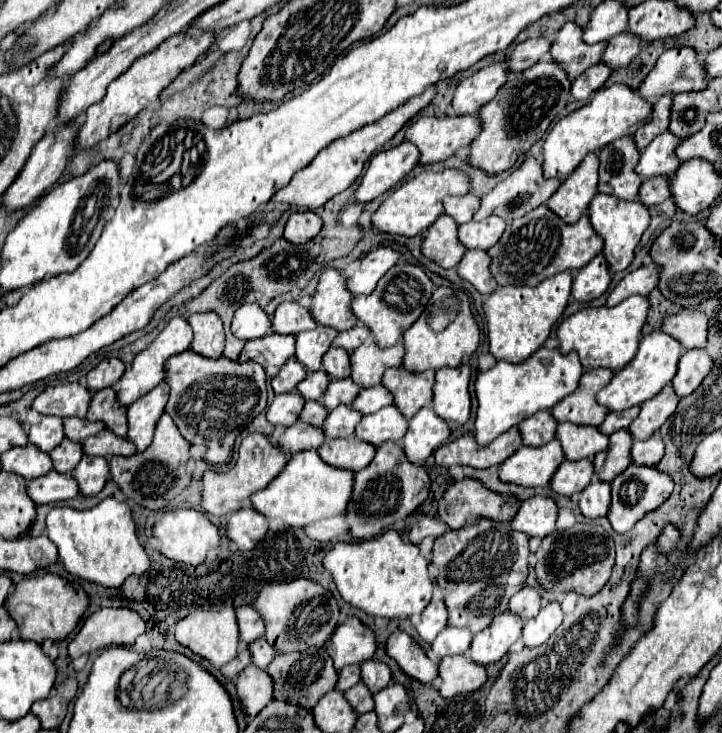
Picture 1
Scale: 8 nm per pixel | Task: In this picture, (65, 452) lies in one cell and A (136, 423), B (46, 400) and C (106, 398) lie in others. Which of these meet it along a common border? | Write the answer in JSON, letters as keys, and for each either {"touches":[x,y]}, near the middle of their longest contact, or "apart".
{"A":"apart","B":"apart","C":"apart"}

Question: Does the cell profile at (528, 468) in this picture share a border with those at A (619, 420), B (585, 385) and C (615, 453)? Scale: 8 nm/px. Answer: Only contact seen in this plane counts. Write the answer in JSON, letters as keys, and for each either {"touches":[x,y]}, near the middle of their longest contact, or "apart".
{"A":"apart","B":"apart","C":"apart"}

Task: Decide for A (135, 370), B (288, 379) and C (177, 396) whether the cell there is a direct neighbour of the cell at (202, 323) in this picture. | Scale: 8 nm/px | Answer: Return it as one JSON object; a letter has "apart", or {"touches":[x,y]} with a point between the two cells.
{"A":{"touches":[192,331]},"B":"apart","C":{"touches":[204,356]}}

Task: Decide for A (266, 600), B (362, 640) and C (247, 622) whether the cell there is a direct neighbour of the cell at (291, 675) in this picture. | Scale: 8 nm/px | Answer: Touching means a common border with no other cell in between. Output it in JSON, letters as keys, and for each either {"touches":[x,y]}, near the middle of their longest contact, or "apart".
{"A":{"touches":[302,650]},"B":{"touches":[331,658]},"C":"apart"}

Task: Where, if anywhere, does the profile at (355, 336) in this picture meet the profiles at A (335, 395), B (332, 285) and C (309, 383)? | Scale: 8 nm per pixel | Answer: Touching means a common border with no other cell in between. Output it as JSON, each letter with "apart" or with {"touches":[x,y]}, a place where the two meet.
{"A":"apart","B":{"touches":[349,327]},"C":"apart"}

